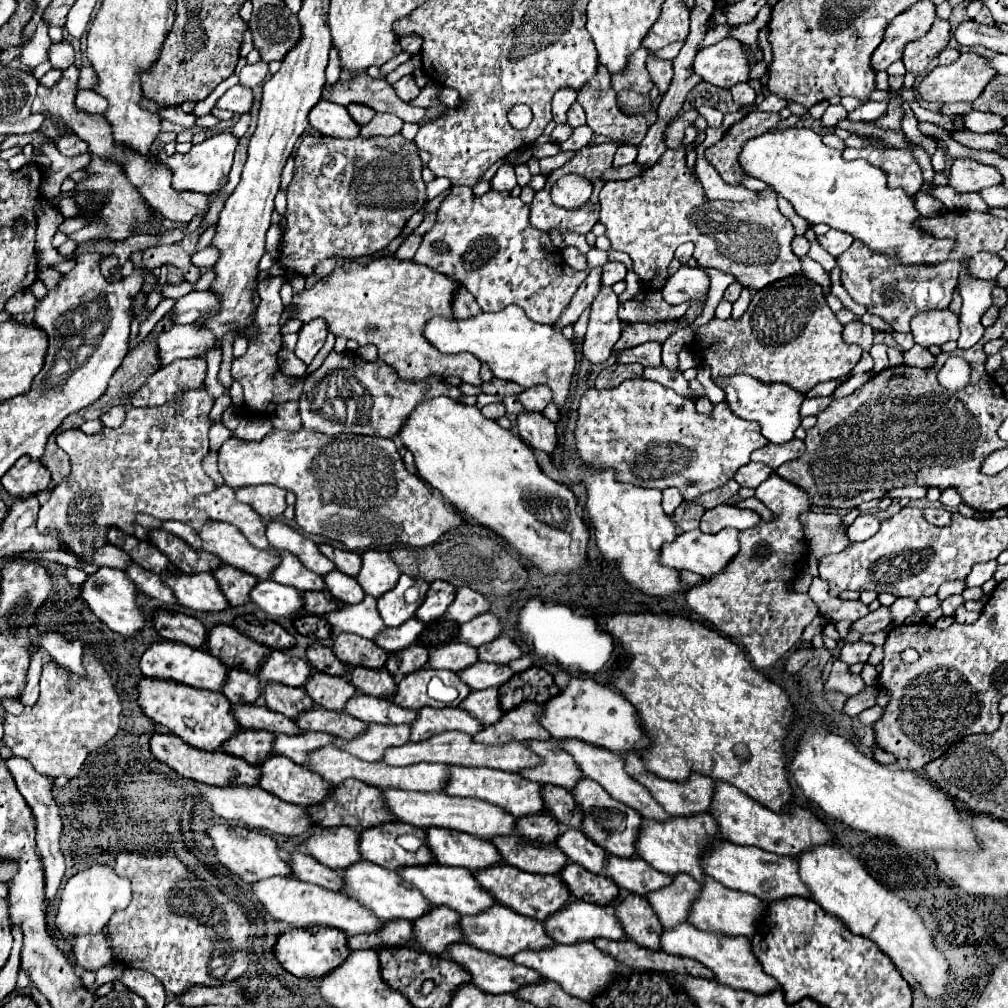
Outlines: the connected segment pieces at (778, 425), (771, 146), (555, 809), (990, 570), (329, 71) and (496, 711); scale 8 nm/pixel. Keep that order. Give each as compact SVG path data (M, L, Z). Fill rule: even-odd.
M736 375L728 381L718 381L718 385L726 393L726 401L730 409L748 421L758 421L762 427L762 433L772 443L786 443L794 439L794 431L800 427L800 405L804 401L804 395L790 385L784 383L762 383L756 377Z
M772 129L748 141L738 161L748 175L766 181L776 193L786 197L794 211L810 225L826 223L832 229L850 233L872 251L898 263L938 265L946 261L956 247L956 241L936 239L918 225L922 215L916 211L916 199L902 187L890 189L886 171L864 159L842 159L842 151L826 147L822 137L812 129Z
M542 785L542 795L544 807L554 819L558 819L566 827L580 827L582 813L580 809L576 809L576 801L568 789L556 785Z
M998 561L974 565L970 575L966 577L966 587L981 587L986 581L994 577L996 569L998 569Z
M332 48L329 53L329 61L325 71L326 85L331 86L340 79L340 61L338 57L338 51Z
M496 687L482 689L482 691L472 691L458 707L468 711L474 719L478 719L484 727L488 727L502 717L498 695L500 693L498 693Z

